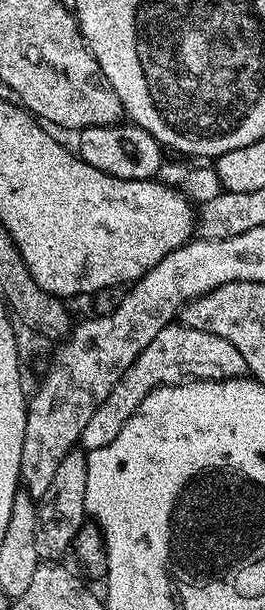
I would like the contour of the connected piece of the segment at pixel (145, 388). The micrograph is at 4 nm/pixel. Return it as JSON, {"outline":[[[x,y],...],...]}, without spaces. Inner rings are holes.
{"outline":[[[171,324],[158,333],[156,340],[136,356],[136,360],[124,372],[122,379],[108,392],[108,400],[96,408],[92,420],[84,424],[84,432],[80,439],[83,451],[89,452],[104,444],[112,444],[120,428],[132,420],[132,412],[144,404],[144,396],[161,386],[176,386],[187,380],[205,380],[222,382],[225,378],[241,378],[247,373],[246,361],[240,352],[236,352],[236,344],[228,344],[224,336],[216,336],[210,330],[199,330],[197,326]]]}

